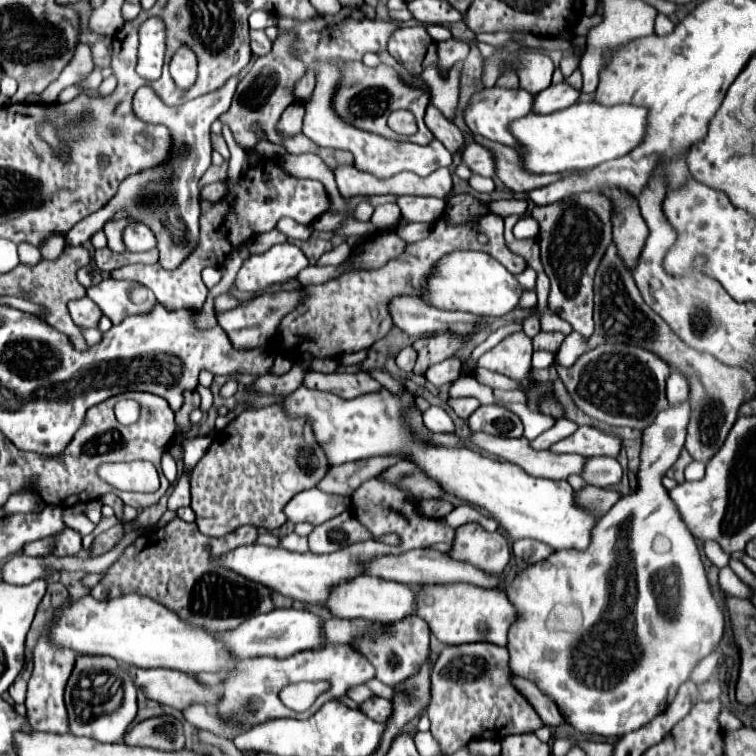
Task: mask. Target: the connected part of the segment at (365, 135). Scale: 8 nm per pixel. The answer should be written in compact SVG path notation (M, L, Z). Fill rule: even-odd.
M341 7L335 17L329 15L313 15L309 19L295 19L287 15L275 15L277 31L279 33L293 33L295 41L291 45L291 53L303 61L305 71L315 71L315 89L309 101L303 103L305 119L303 119L303 135L309 137L313 143L331 149L345 149L351 151L355 157L355 167L363 173L369 173L377 179L389 179L397 173L411 171L419 177L427 177L439 167L451 167L453 155L441 141L431 141L429 145L421 147L415 143L403 143L385 139L381 135L357 129L355 125L343 121L335 113L335 91L343 79L343 65L347 61L361 61L365 53L383 53L387 51L387 41L391 33L399 27L395 21L381 21L381 19L367 19L359 7Z

